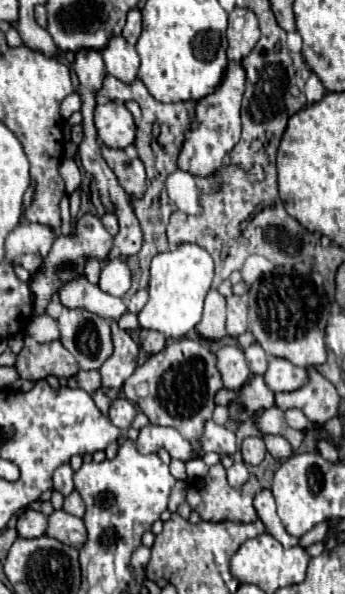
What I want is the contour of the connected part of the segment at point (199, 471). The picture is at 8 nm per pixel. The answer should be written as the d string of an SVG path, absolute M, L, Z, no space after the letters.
M195 458L187 461L186 465L186 473L187 480L189 482L195 482L196 480L200 480L207 475L209 471L209 467L204 463L202 458Z

